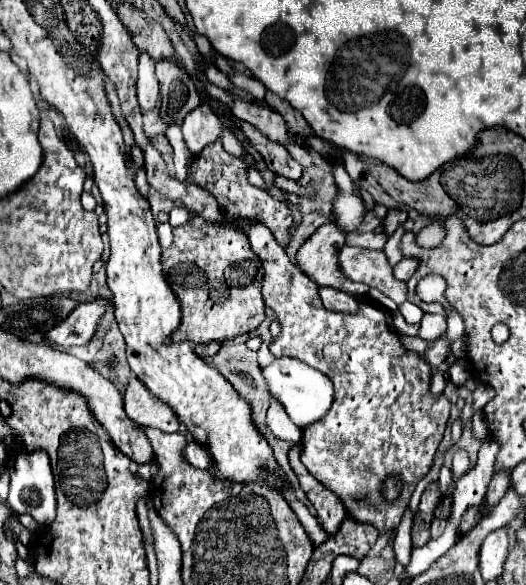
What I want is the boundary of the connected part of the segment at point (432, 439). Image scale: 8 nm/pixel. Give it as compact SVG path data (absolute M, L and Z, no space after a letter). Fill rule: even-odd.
M237 222L235 226L247 230L251 248L261 258L265 270L263 300L281 322L281 336L269 346L271 354L275 358L297 358L323 372L331 382L335 378L335 400L329 414L323 418L323 422L315 422L307 430L303 430L303 464L323 486L339 496L351 518L377 526L379 534L393 530L395 526L399 526L417 482L431 468L433 454L443 438L445 424L449 420L451 402L443 394L431 394L431 366L427 358L423 358L421 354L413 354L401 344L397 332L389 326L387 316L379 306L361 302L355 314L329 312L319 302L319 286L289 262L289 256L269 234L269 228L257 222ZM389 474L397 474L403 480L403 492L393 506L387 504L381 496L381 482Z

